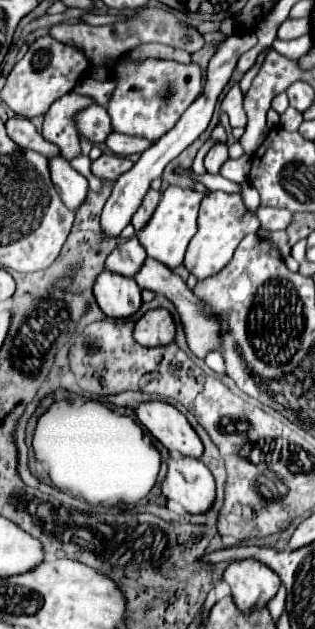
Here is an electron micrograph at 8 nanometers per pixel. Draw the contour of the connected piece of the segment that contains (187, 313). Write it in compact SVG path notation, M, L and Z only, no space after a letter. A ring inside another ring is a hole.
M146 258L144 264L142 264L142 268L136 272L134 280L138 282L138 286L140 286L142 290L152 290L152 292L164 294L164 296L166 296L166 298L168 298L168 300L178 308L180 320L182 320L182 324L184 324L184 328L186 328L188 346L190 346L190 350L192 350L198 358L204 358L206 352L208 352L210 348L220 350L218 320L210 316L210 310L206 308L206 304L202 304L202 300L196 300L194 292L188 290L186 282L184 282L178 274L170 272L170 268L166 268L162 262L158 262L158 260L154 260L154 258Z

